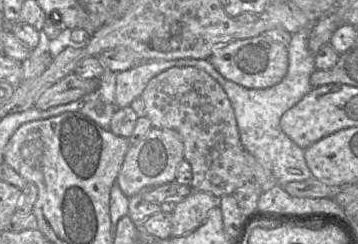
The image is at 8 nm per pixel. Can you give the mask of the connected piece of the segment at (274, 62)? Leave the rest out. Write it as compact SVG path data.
M263 35L234 40L217 48L207 59L226 79L251 89L265 89L278 84L288 70L287 46Z

